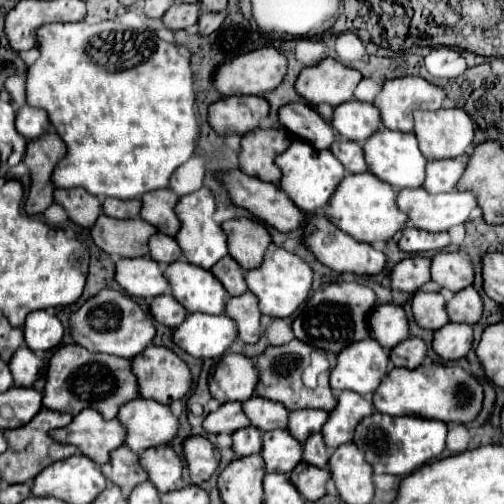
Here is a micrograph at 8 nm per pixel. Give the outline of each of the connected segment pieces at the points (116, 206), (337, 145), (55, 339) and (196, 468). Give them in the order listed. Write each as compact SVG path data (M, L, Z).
M105 199L103 201L103 213L115 219L135 219L141 211L141 199L121 201L121 199Z
M335 141L331 145L331 153L343 163L343 167L349 173L365 173L369 169L367 167L367 161L365 161L363 147L357 145L357 143L351 143L351 141Z
M33 311L27 315L23 333L31 351L49 351L61 343L65 329L55 315L47 311Z
M189 437L185 441L185 459L191 475L197 475L203 481L209 479L219 467L215 445L205 437Z

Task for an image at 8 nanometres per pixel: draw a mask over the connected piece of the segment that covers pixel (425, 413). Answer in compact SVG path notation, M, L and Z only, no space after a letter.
M425 363L417 369L393 367L381 381L381 387L377 387L373 405L379 413L391 417L415 415L425 419L439 419L443 423L471 423L483 409L483 387L461 365Z

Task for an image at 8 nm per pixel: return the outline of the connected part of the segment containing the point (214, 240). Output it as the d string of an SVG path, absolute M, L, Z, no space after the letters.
M201 187L199 191L181 197L175 211L177 211L177 215L181 215L181 229L179 229L175 239L177 239L179 247L183 249L185 259L193 265L203 267L203 269L211 269L219 259L223 259L227 255L225 233L223 233L221 225L213 219L215 211L217 211L217 205L215 205L211 189Z

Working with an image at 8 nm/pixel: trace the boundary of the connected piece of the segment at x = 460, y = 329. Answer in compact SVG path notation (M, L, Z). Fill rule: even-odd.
M447 323L433 337L433 349L445 361L467 357L473 347L473 327L465 323Z

